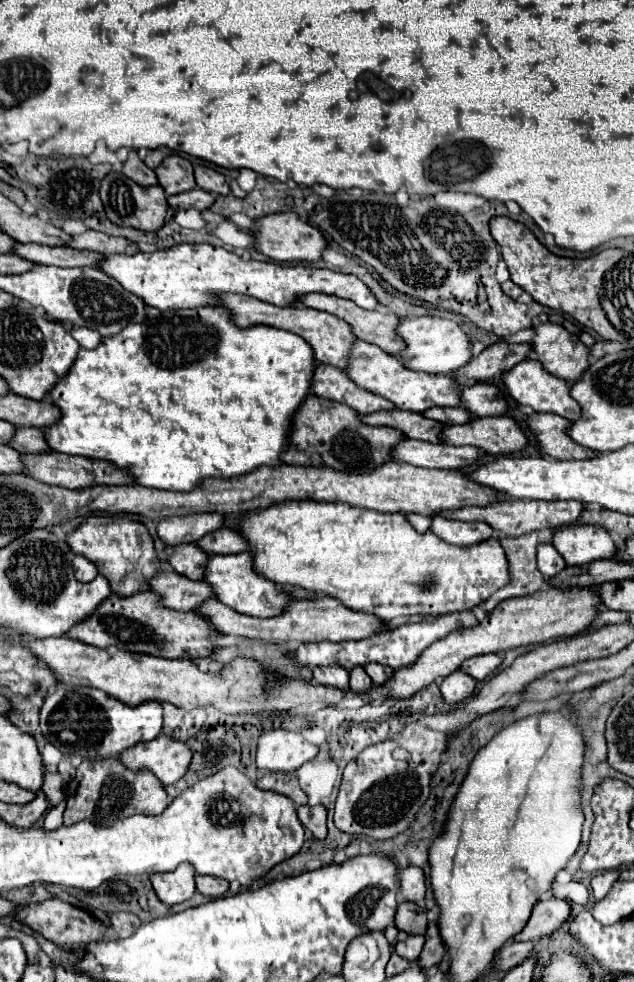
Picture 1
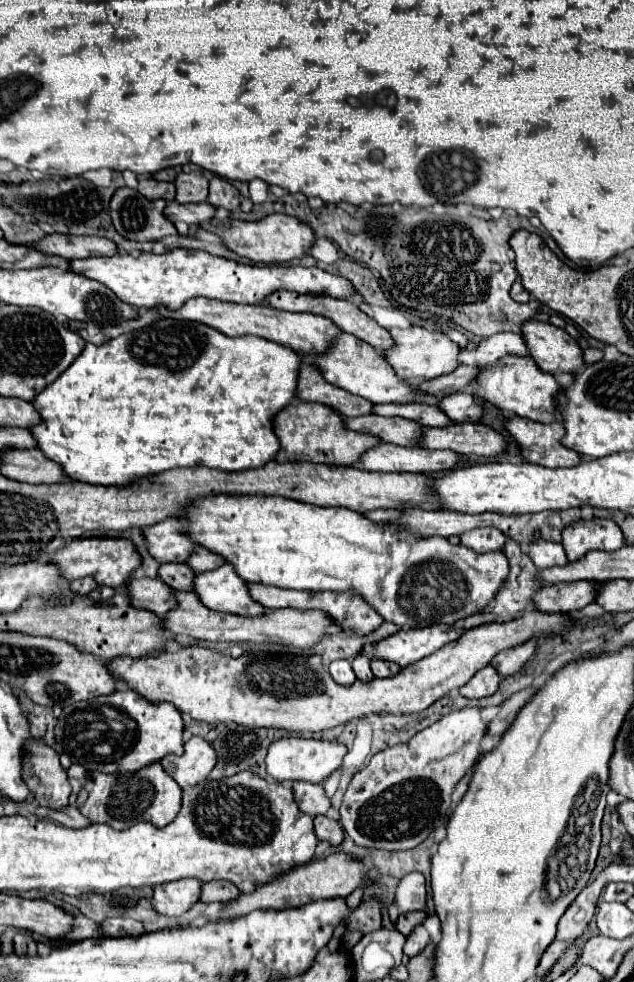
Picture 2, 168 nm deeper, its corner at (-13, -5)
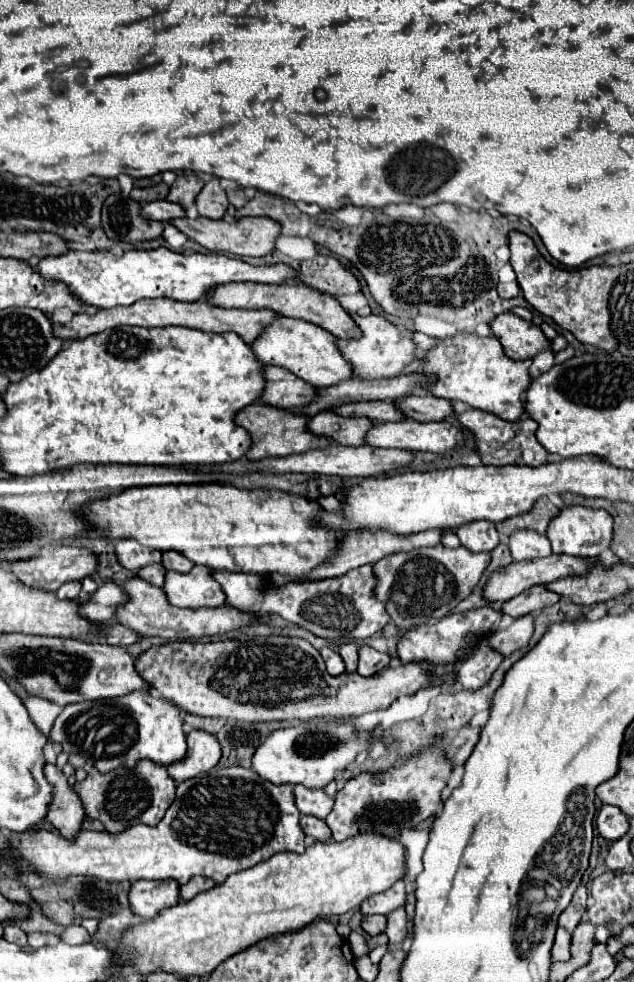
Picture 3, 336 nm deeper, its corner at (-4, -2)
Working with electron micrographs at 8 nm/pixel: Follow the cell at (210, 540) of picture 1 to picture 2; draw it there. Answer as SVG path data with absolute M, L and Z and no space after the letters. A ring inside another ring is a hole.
M199 547L191 553L191 557L187 559L189 567L195 571L195 573L203 573L203 571L211 571L211 569L217 569L221 567L223 563L227 563L225 559L221 559L221 555L205 549L205 547Z

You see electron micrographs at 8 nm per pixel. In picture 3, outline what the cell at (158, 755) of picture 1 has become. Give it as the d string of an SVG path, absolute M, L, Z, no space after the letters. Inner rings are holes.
M192 730L188 734L188 752L186 756L168 766L168 774L176 780L188 780L194 778L200 772L208 772L212 770L222 758L222 750L220 750L220 742L216 740L214 734L208 734L204 730Z

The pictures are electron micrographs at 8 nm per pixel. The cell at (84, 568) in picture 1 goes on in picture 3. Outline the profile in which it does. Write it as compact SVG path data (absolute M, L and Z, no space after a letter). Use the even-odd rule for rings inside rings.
M66 582L56 590L56 596L60 600L78 600L78 592L80 592L80 582Z

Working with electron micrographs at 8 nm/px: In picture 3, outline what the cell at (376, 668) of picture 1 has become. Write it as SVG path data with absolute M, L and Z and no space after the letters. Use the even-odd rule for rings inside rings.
M360 646L360 662L358 662L358 674L360 676L372 676L376 672L380 672L382 668L386 668L390 664L390 656L384 652L378 652L370 646Z

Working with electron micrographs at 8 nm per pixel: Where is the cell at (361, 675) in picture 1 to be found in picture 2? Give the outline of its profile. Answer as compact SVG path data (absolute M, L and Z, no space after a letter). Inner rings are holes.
M357 655L355 659L353 659L353 671L355 671L355 675L357 675L357 679L359 681L371 681L373 679L373 673L371 673L371 667L369 667L369 659L365 657L365 655Z

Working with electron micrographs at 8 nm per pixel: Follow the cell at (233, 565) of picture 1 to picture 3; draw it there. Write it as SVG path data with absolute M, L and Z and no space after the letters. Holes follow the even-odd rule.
M194 566L190 572L180 574L168 570L164 576L164 594L172 606L182 608L218 608L226 604L226 596L220 584L212 580L210 568Z

